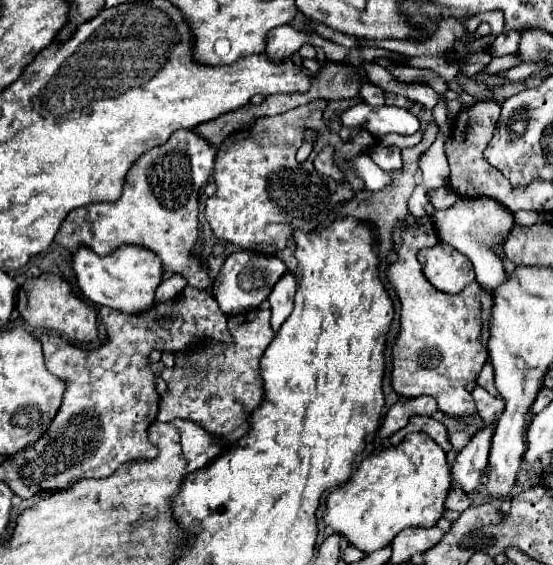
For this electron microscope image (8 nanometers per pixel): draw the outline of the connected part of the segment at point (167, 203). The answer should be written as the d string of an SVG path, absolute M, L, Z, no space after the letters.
M177 130L165 144L143 152L135 160L125 176L117 202L75 208L63 220L55 244L63 246L69 254L75 254L79 248L89 248L99 256L107 256L123 244L139 244L159 254L165 272L181 274L189 286L205 290L207 272L191 256L191 248L197 240L199 190L213 174L215 154L217 148L209 140L193 134L193 130Z

